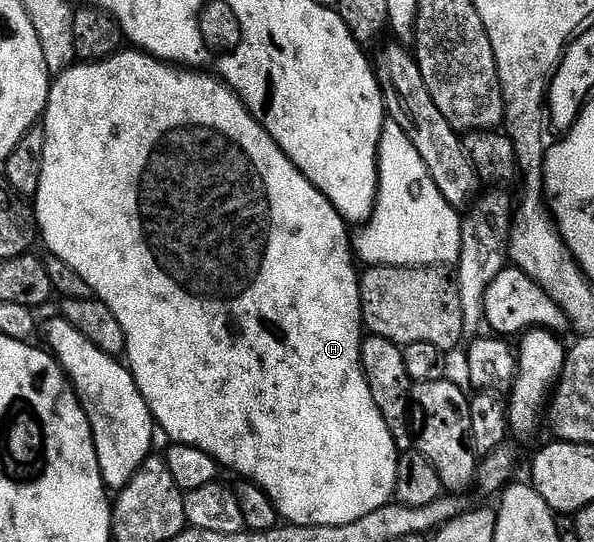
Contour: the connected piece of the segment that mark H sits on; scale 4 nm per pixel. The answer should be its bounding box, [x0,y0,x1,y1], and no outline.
[32,51,400,525]

